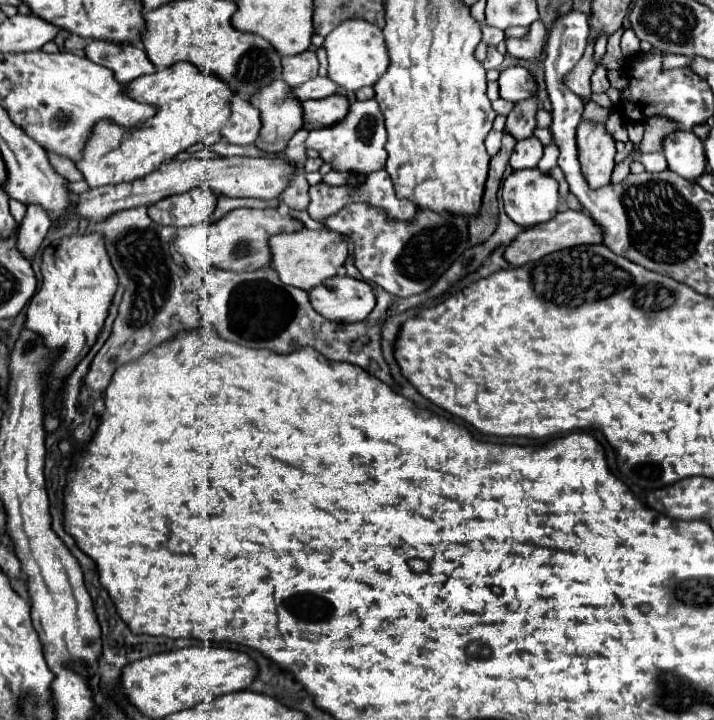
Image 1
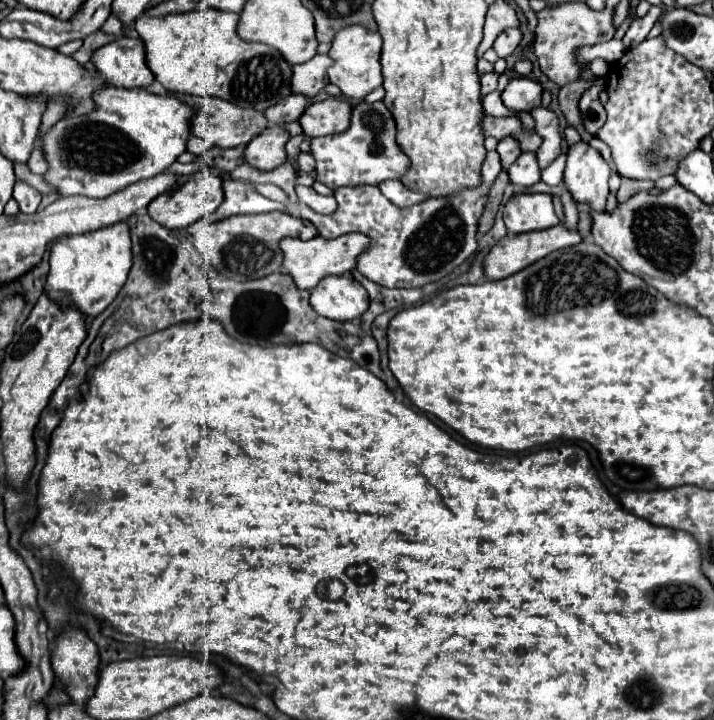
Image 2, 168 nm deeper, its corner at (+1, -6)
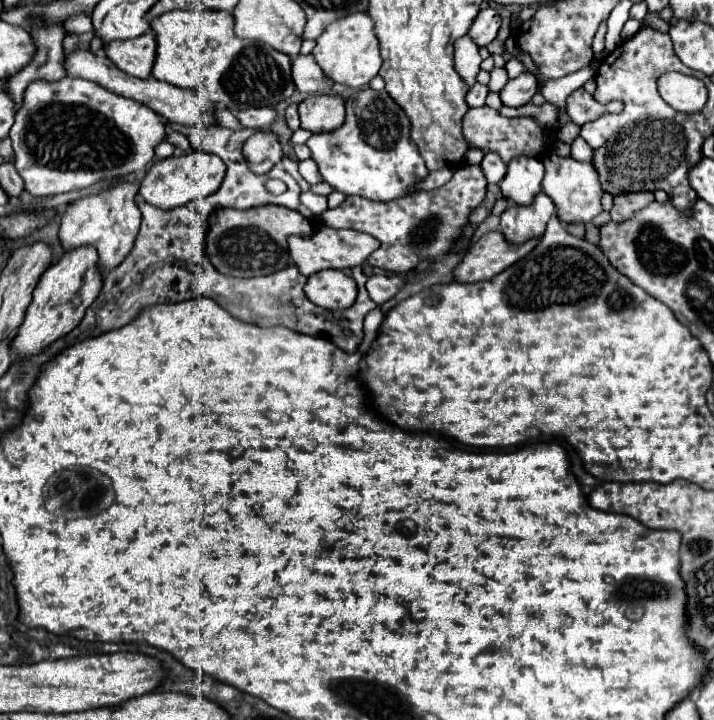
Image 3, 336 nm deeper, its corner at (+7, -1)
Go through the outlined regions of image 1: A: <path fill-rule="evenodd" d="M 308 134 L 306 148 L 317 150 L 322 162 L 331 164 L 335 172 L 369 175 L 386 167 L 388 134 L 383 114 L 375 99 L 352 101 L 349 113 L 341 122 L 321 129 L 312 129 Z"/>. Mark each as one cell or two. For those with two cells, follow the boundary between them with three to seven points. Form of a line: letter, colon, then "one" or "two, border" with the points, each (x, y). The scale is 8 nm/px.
A: one

